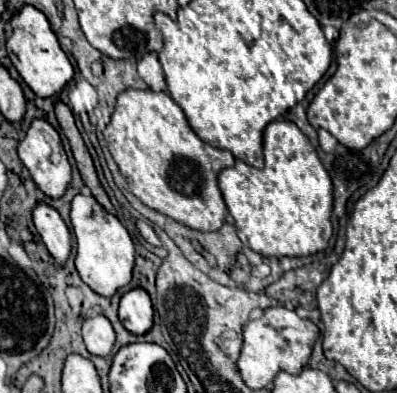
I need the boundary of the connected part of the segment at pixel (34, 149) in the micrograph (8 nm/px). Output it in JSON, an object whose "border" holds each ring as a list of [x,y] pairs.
{"border":[[[44,119],[32,121],[26,137],[18,145],[18,157],[24,163],[24,167],[30,171],[30,177],[36,183],[36,187],[46,197],[60,199],[66,193],[66,187],[70,185],[70,163],[68,163],[68,157],[64,153],[60,135]]]}

